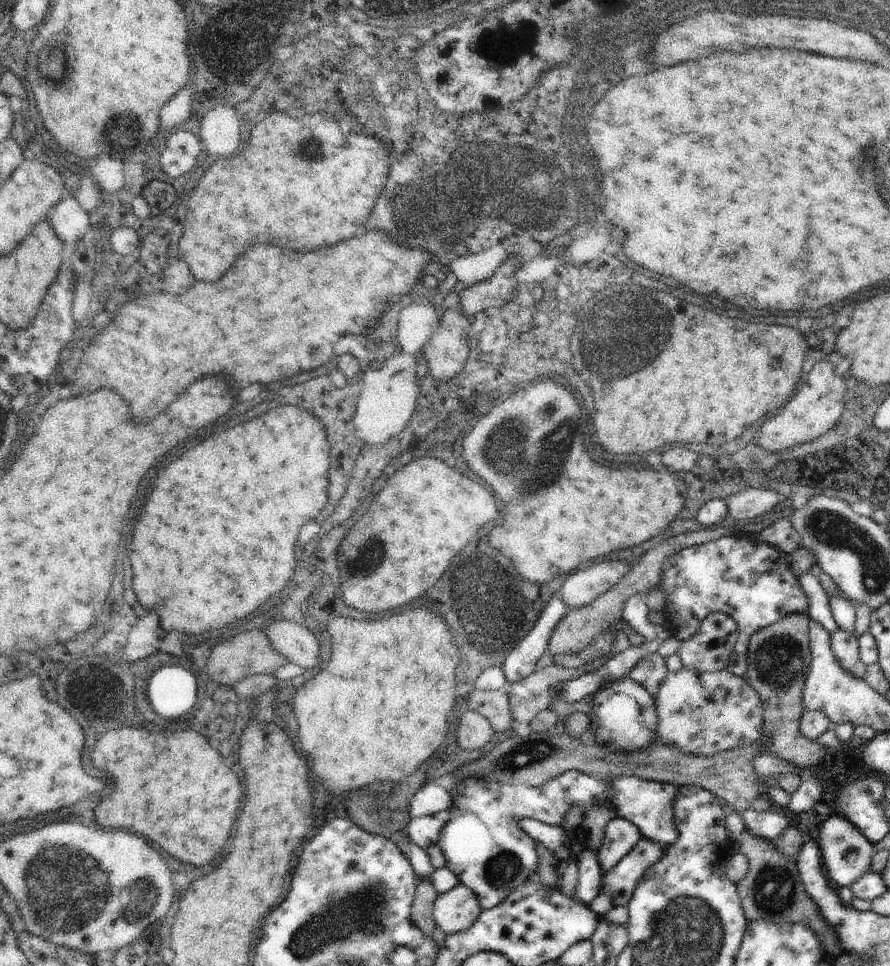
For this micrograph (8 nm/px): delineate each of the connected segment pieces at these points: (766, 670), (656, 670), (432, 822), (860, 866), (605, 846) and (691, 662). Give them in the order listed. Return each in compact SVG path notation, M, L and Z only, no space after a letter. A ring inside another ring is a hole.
M789 614L775 624L757 630L747 646L747 670L743 678L753 684L763 702L763 748L779 760L793 764L799 770L817 766L825 756L825 746L805 738L799 730L803 708L803 688L811 666L809 650L809 616Z
M657 652L647 656L641 664L635 664L635 668L629 672L629 678L635 680L639 686L643 686L655 700L657 692L661 690L661 684L667 678L667 662Z
M443 810L433 816L415 818L407 824L407 836L415 846L427 850L429 846L435 846L439 842L439 830L445 826L449 818L451 818L451 810Z
M827 816L819 830L819 850L823 858L823 872L835 888L853 886L863 874L867 874L867 870L871 870L873 844L869 844L867 838L851 826L851 822L845 822L845 818Z
M621 818L609 820L603 830L603 840L595 850L599 866L601 866L601 874L605 874L613 866L617 866L617 862L625 854L629 854L633 850L633 846L639 844L641 838L643 836L639 834L637 826L633 826L631 822L621 820Z
M709 614L701 622L697 634L681 642L677 656L683 668L705 672L721 672L729 664L729 656L737 644L737 622L727 614Z

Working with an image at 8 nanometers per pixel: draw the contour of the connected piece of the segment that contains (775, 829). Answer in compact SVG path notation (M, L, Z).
M771 806L767 812L755 812L745 810L741 812L741 818L745 822L745 830L749 830L753 836L761 836L765 840L777 840L783 830L787 830L791 822L791 812L787 808L775 808Z

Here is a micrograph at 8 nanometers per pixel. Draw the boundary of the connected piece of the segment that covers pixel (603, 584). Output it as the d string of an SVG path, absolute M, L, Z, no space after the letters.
M601 558L599 562L593 562L571 574L563 582L559 588L561 600L569 606L569 610L591 606L599 596L605 596L609 590L613 590L629 570L631 564L605 562Z

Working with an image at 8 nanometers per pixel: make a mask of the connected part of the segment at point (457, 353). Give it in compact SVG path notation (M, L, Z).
M445 310L443 320L431 332L429 342L423 346L429 376L435 382L449 382L463 370L469 358L469 340L465 340L469 324L459 310Z

